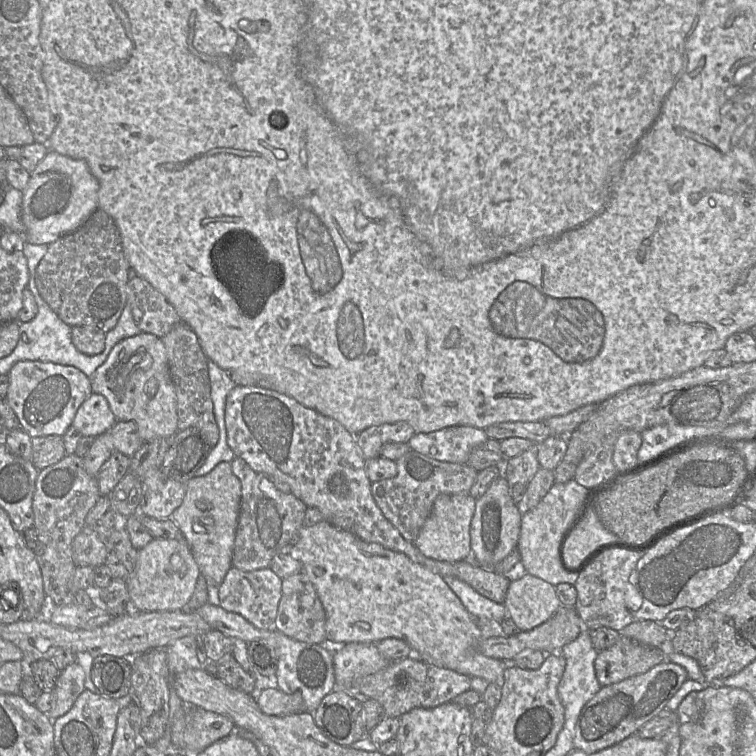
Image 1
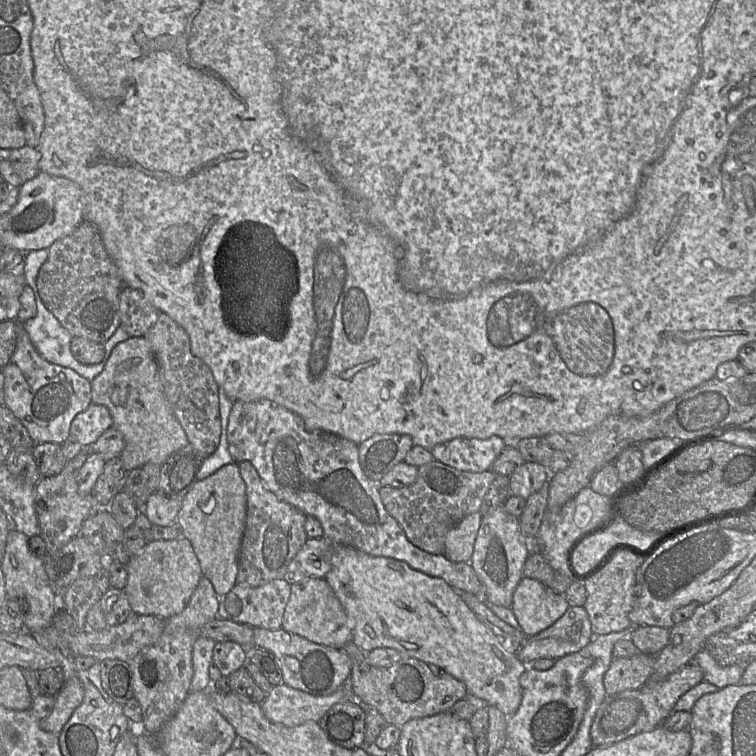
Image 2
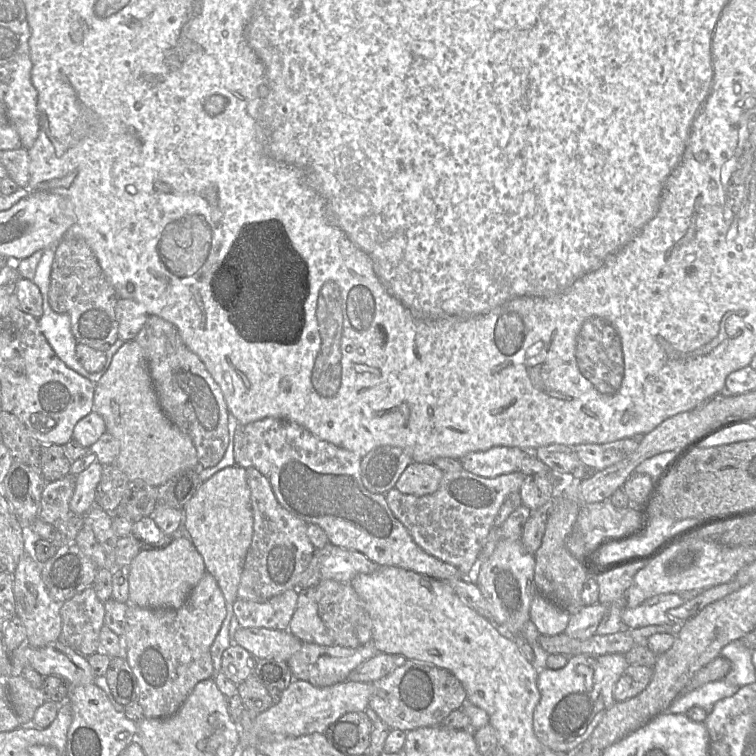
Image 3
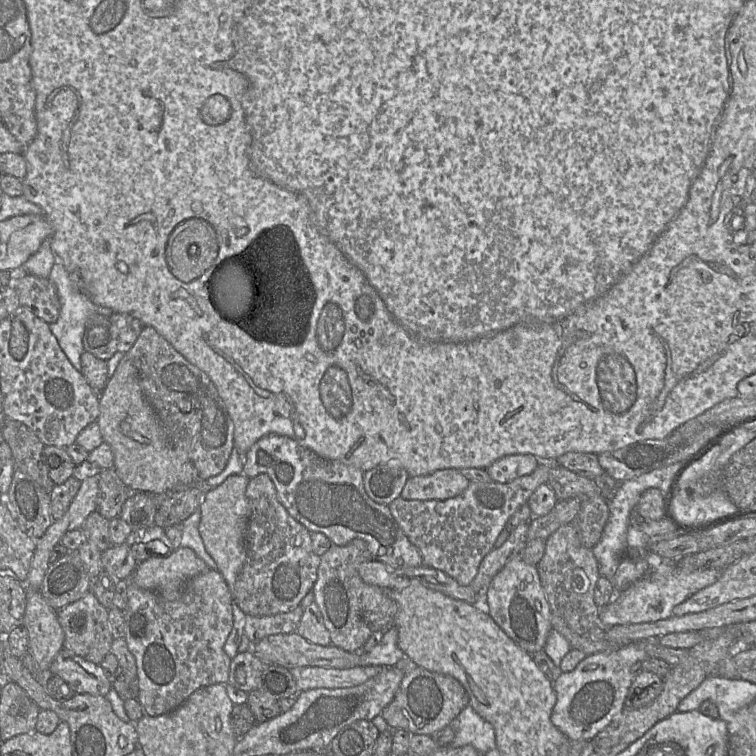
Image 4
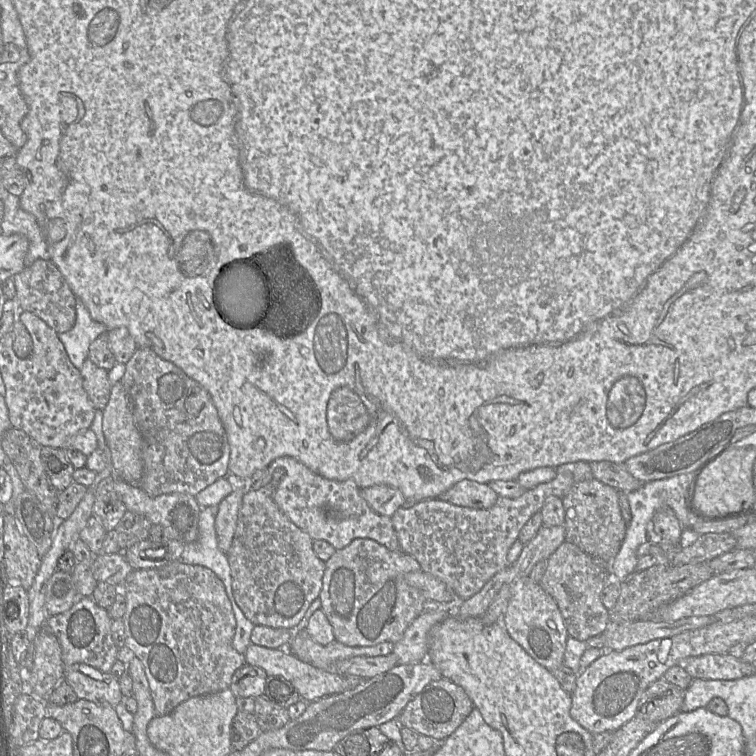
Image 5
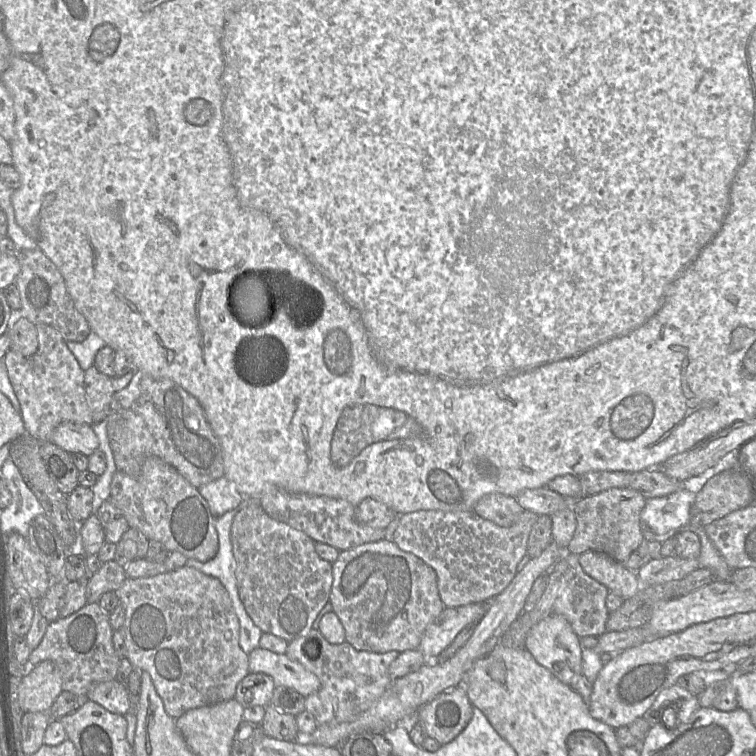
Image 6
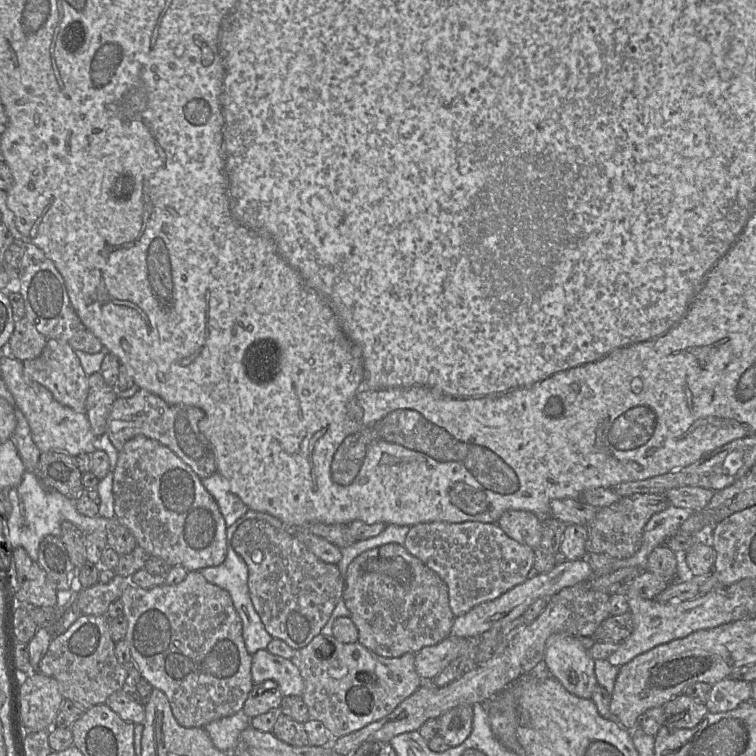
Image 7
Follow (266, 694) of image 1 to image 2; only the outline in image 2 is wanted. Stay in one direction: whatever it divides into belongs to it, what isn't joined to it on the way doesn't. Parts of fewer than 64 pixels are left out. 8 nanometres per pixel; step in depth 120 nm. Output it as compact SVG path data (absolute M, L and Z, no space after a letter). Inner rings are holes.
M281 684L273 687L260 706L269 721L295 727L307 721L318 723L333 705L352 699L353 692L349 684L326 696L314 696Z

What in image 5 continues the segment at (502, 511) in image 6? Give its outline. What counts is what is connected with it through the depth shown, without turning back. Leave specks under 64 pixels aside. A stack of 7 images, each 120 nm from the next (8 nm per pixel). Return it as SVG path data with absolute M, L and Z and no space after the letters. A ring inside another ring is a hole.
M464 479L453 485L438 499L458 506L474 509L491 508L498 494L485 483Z

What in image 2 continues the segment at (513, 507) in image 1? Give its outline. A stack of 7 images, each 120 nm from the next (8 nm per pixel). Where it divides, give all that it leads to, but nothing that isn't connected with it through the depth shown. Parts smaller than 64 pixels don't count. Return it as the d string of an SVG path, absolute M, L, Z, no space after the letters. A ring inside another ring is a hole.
M504 505L497 506L482 517L470 564L483 584L487 602L511 607L513 593L524 577L524 564L530 554L531 544L520 529L519 518L508 514Z

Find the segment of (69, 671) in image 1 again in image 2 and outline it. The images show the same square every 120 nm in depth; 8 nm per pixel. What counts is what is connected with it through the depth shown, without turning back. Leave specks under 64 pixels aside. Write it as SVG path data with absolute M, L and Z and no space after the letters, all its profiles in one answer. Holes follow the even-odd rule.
M76 674L65 681L62 689L55 696L53 711L45 719L40 720L41 729L59 735L83 698L84 687L80 674Z

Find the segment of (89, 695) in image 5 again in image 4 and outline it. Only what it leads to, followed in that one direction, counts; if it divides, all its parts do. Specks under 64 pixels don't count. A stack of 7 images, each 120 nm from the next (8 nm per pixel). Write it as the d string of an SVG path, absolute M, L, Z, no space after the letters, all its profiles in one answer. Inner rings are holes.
M64 648L52 662L50 673L62 678L77 694L106 697L112 689L112 681L107 678L100 665Z

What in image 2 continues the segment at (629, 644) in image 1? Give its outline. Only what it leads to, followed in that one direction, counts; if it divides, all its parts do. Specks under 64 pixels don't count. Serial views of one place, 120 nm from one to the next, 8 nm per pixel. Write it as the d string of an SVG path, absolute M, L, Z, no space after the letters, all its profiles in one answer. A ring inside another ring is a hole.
M639 653L632 657L614 658L605 672L603 683L607 695L641 688L655 666L655 656Z

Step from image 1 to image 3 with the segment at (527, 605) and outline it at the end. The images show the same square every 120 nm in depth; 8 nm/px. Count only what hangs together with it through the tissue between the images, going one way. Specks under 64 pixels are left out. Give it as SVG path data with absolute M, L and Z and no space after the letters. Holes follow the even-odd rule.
M539 592L534 595L531 601L529 621L536 626L541 635L556 636L564 633L570 615Z

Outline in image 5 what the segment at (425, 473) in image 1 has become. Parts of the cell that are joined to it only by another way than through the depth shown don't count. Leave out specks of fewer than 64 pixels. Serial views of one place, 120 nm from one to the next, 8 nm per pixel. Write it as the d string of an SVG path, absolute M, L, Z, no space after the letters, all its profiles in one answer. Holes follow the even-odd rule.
M584 461L562 464L556 467L555 471L556 476L550 482L538 484L518 498L499 496L497 502L488 509L458 506L440 499L420 501L411 507L400 507L391 519L401 550L413 556L419 562L422 571L444 582L452 590L457 601L472 597L496 573L508 566L508 552L518 540L521 529L534 514L540 512L549 496L557 496L562 499L575 484L594 478L589 463Z

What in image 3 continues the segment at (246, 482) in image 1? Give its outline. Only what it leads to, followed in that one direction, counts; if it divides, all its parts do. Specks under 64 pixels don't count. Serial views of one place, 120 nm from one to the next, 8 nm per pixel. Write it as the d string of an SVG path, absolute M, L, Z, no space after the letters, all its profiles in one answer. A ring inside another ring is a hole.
M256 468L246 470L253 513L253 536L242 570L237 597L263 602L287 590L296 589L300 575L309 565L315 548L307 536L307 524L284 509L266 477Z

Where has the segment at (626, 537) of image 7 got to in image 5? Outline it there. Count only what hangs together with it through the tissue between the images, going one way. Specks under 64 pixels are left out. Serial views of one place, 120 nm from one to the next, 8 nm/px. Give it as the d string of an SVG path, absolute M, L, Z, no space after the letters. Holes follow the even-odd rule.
M595 478L575 484L562 497L565 509L566 541L589 555L610 563L617 555L626 535L627 522L619 506L619 491Z

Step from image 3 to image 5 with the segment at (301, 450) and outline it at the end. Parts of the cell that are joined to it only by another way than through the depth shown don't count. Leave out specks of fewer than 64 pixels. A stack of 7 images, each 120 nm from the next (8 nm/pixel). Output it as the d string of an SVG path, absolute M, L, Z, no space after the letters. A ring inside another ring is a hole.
M291 456L275 459L266 469L256 471L251 480L257 481L268 473L274 473L273 499L279 509L313 540L326 540L335 549L342 549L354 539L370 538L391 551L402 551L392 519L375 512L353 480L324 478Z

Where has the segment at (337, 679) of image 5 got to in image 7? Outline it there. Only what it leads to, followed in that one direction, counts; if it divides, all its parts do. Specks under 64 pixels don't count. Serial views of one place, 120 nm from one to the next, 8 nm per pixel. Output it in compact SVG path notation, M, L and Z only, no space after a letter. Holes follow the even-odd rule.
M260 649L252 655L251 675L254 684L274 680L284 696L302 697L305 689L300 671L291 660Z

